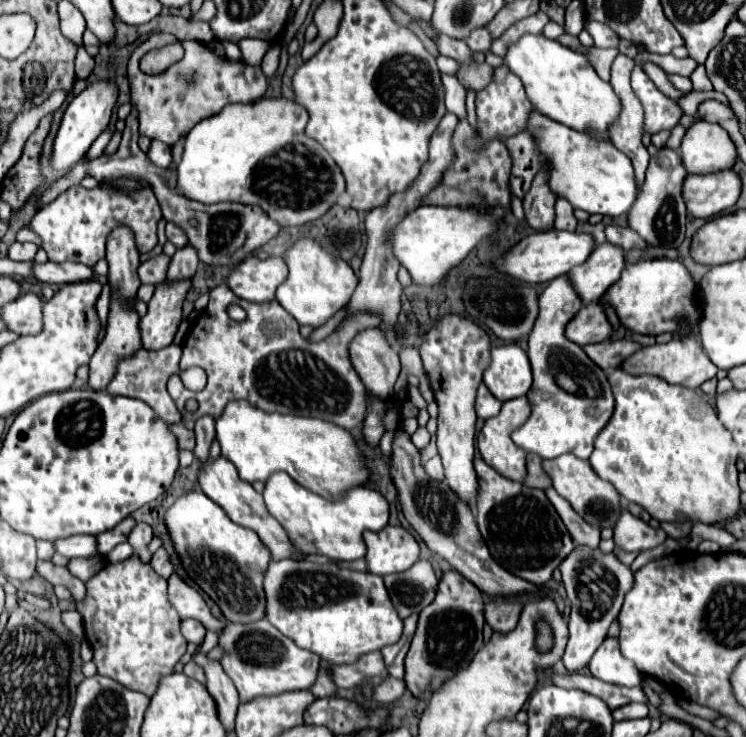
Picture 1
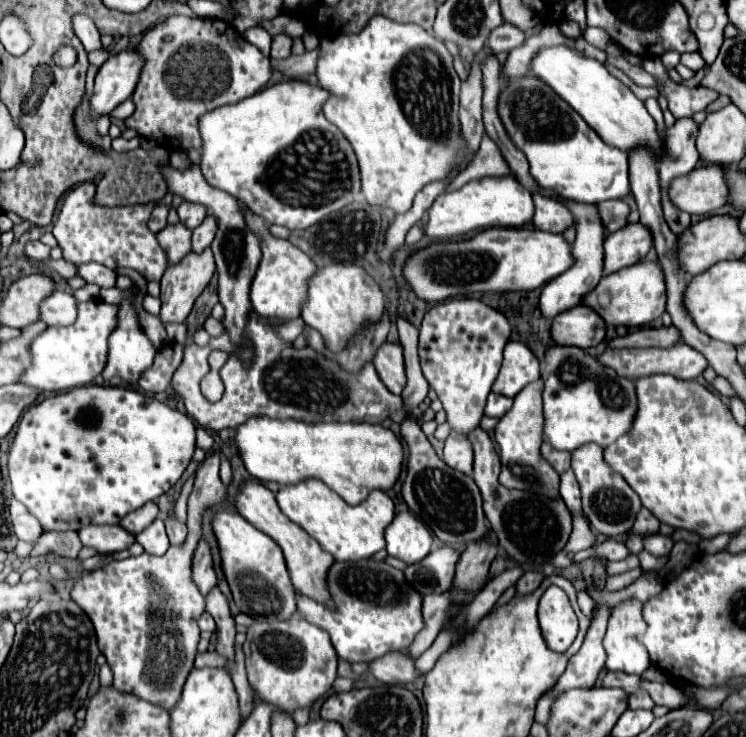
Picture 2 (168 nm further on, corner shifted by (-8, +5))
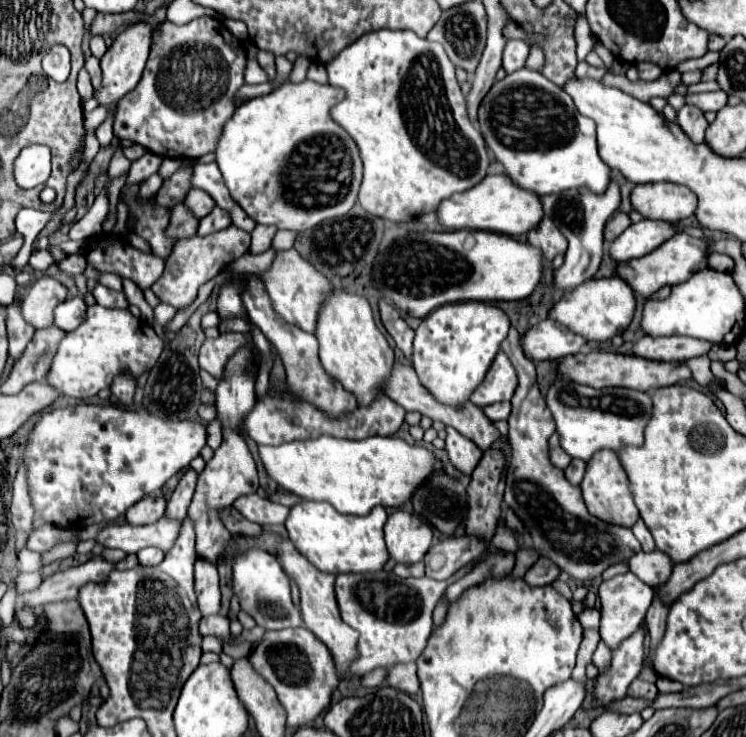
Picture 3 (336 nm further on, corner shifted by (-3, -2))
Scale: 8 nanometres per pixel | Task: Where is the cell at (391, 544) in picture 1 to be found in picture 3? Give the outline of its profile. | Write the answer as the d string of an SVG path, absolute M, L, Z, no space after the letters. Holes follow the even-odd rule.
M395 510L385 522L385 542L393 560L415 564L423 560L433 540L431 526L405 510Z

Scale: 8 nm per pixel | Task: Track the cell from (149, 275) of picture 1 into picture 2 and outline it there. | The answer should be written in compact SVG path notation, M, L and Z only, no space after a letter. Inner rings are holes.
M180 223L168 225L164 231L156 235L160 247L164 247L164 253L168 255L168 265L180 263L180 259L190 253L190 235L192 231Z

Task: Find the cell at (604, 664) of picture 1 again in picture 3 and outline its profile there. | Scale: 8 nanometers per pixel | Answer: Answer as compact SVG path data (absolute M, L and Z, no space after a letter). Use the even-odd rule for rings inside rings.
M633 572L617 574L611 580L601 582L601 586L599 586L599 602L601 602L601 628L599 628L599 634L607 642L609 648L615 648L621 640L629 638L637 630L639 622L647 614L647 608L651 606L653 596L655 596L653 588L647 586L645 582L641 582Z

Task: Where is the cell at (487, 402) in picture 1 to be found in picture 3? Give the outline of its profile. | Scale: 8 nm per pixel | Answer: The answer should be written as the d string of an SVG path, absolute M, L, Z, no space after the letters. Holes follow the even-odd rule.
M499 402L499 404L491 404L491 406L485 406L483 412L487 414L489 420L497 422L497 420L507 420L509 414L511 414L511 404L509 402Z

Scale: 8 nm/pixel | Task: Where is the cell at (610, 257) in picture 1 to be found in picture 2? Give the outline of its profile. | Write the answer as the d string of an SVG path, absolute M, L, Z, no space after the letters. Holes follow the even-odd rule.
M632 223L604 239L604 275L636 265L652 247L652 235L642 223Z

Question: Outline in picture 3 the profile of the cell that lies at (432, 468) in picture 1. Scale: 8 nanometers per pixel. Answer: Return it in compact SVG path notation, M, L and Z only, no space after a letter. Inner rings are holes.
M447 428L447 454L451 464L461 470L463 474L471 474L473 468L477 466L477 462L483 456L483 450L479 450L479 446L475 446L471 440L467 440L463 434L459 434L453 428Z

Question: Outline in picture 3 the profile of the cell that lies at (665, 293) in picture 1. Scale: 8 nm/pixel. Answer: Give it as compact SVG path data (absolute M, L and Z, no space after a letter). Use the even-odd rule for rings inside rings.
M601 278L601 280L587 280L571 294L563 294L563 298L549 310L549 318L559 322L561 326L569 326L571 332L583 336L585 340L605 342L629 326L635 312L635 294L627 282L621 278Z

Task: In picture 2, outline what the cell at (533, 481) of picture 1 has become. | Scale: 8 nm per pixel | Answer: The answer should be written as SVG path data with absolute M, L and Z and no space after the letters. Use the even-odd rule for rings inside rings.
M542 443L542 457L558 471L564 473L570 469L570 453L568 451L556 451L552 445Z

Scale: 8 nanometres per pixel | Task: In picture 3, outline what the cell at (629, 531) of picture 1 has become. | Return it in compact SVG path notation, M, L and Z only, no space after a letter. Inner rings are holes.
M655 550L655 552L649 552L649 554L639 552L629 560L629 570L639 580L643 580L651 588L655 588L655 586L665 584L669 580L671 570L673 570L673 562L661 550Z

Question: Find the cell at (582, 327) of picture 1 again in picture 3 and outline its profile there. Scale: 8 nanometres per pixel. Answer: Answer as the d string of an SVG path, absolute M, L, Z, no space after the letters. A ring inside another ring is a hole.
M549 318L521 336L521 348L529 360L559 360L569 354L577 354L583 344L583 336L573 334Z

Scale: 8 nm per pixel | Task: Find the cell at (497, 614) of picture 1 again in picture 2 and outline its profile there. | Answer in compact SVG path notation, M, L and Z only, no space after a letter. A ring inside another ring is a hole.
M528 571L524 573L518 581L516 581L516 595L524 595L524 593L532 593L534 589L538 589L538 585L542 583L544 575L536 573L536 571Z

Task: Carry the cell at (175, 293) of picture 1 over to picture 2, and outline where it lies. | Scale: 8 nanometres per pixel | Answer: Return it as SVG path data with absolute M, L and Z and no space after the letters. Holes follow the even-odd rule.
M212 251L186 255L178 265L166 269L162 285L162 323L184 323L196 297L204 291L216 271Z

